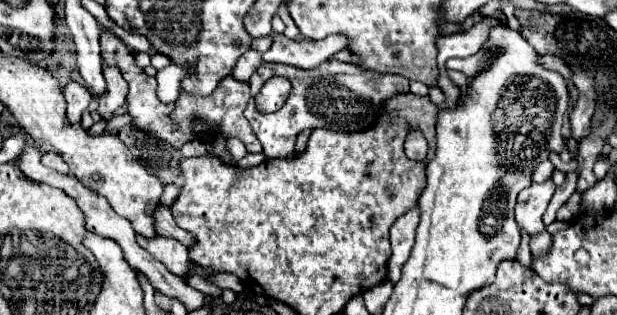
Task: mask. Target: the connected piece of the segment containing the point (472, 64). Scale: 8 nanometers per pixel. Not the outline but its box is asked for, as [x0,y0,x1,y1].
[446,47,502,79]

